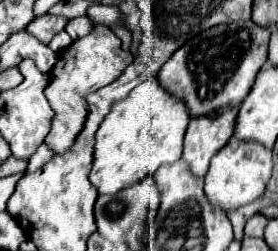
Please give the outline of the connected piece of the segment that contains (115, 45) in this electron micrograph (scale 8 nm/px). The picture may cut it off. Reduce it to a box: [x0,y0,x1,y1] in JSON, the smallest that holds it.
[44,26,134,152]

